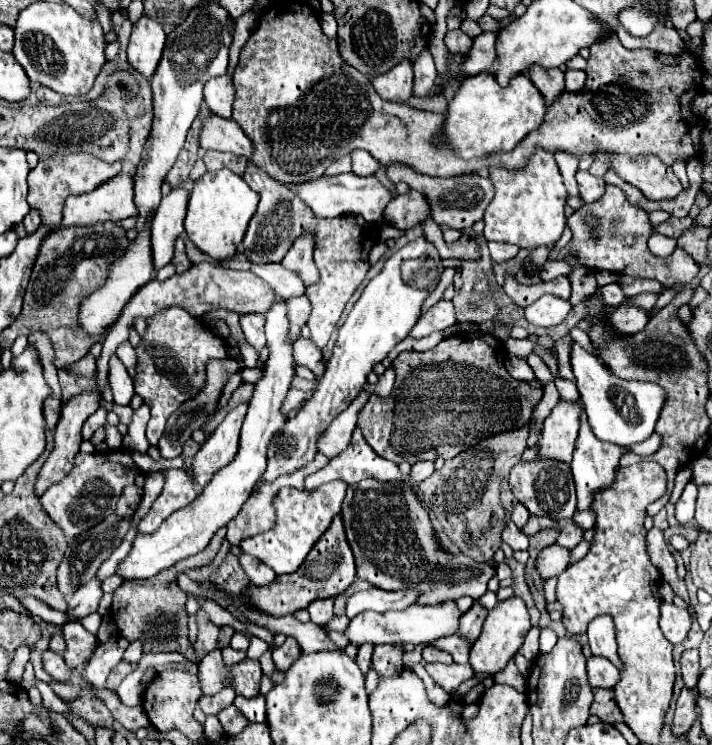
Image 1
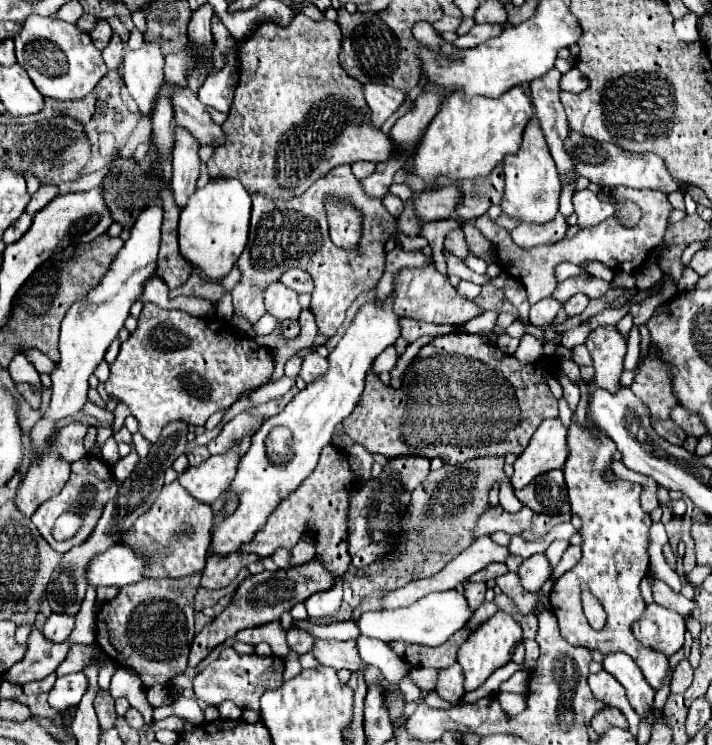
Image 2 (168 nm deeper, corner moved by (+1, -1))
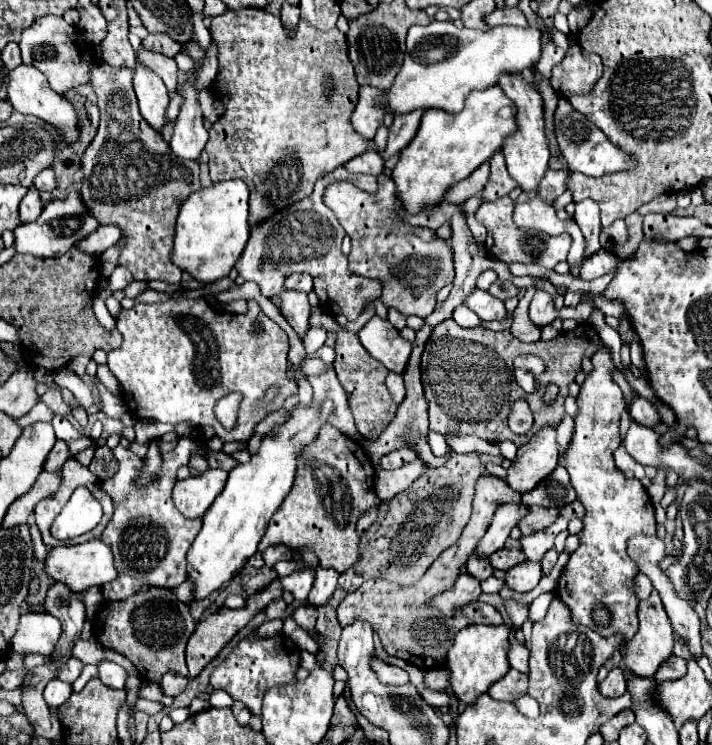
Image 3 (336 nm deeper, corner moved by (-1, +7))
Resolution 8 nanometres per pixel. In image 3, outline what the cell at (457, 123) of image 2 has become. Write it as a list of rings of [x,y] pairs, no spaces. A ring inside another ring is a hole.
[[[497,87],[473,91],[465,99],[465,107],[457,115],[445,115],[445,111],[425,111],[419,131],[399,153],[399,161],[391,173],[397,185],[397,199],[411,215],[429,211],[439,205],[451,185],[469,177],[481,163],[489,161],[495,151],[501,149],[503,139],[515,129],[515,107],[507,95]]]

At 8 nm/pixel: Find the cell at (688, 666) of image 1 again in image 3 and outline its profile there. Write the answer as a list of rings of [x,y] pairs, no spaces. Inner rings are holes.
[[[671,655],[665,663],[661,663],[661,667],[657,669],[657,673],[653,675],[655,681],[671,681],[671,679],[679,679],[681,675],[685,675],[687,667],[685,667],[685,659]]]

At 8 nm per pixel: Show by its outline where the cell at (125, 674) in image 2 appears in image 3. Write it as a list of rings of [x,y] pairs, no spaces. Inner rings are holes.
[[[101,661],[97,663],[97,677],[103,685],[111,687],[111,689],[125,689],[125,679],[127,673],[123,667],[119,667],[117,663],[111,661]]]

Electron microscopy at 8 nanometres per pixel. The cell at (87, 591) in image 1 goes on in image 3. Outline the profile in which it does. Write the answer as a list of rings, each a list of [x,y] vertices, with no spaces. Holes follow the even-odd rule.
[[[25,613],[11,639],[11,651],[31,655],[51,655],[61,635],[61,623],[49,613]]]

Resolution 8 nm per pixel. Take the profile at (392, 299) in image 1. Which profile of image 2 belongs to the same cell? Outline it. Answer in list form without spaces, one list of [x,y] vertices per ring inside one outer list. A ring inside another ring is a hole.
[[[393,293],[387,299],[375,297],[371,303],[363,305],[355,315],[355,319],[351,321],[343,339],[329,353],[327,373],[323,373],[319,379],[309,383],[303,391],[299,391],[293,397],[293,401],[279,415],[269,417],[261,425],[261,429],[253,437],[249,451],[243,455],[239,463],[239,471],[235,479],[229,485],[235,487],[235,491],[239,491],[239,507],[235,509],[235,515],[231,515],[231,519],[223,519],[219,527],[211,529],[211,547],[209,547],[211,551],[215,553],[239,551],[241,543],[251,541],[255,531],[263,527],[267,515],[275,509],[275,505],[279,505],[279,501],[287,493],[295,491],[295,487],[299,487],[299,483],[315,469],[321,449],[331,443],[335,429],[341,425],[345,417],[351,415],[351,411],[359,403],[367,371],[371,369],[375,357],[387,347],[395,345],[395,341],[399,339],[401,335],[399,321],[401,317],[393,311]],[[277,425],[285,425],[293,431],[295,455],[287,463],[273,463],[267,459],[265,453],[265,437]]]

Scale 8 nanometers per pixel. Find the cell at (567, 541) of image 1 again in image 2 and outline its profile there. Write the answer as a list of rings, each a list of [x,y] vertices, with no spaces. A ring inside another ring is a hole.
[[[553,541],[549,547],[547,547],[547,559],[551,559],[551,565],[555,567],[557,563],[559,563],[559,559],[561,559],[561,555],[565,553],[565,549],[569,547],[571,543],[569,541]]]

